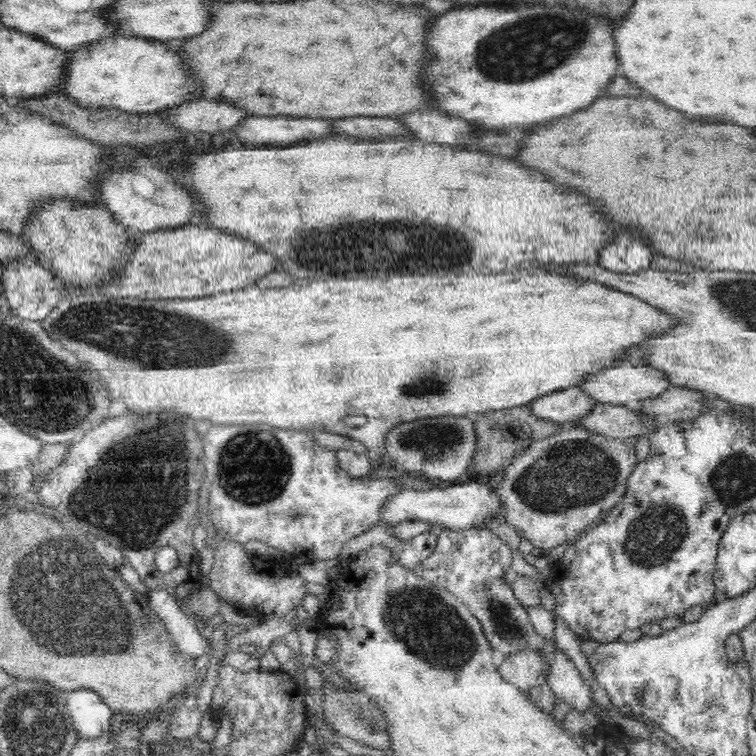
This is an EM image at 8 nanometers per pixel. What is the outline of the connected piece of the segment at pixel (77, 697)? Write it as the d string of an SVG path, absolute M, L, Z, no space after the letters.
M92 690L70 691L68 709L83 739L99 737L110 729L114 710L104 703L102 696Z

